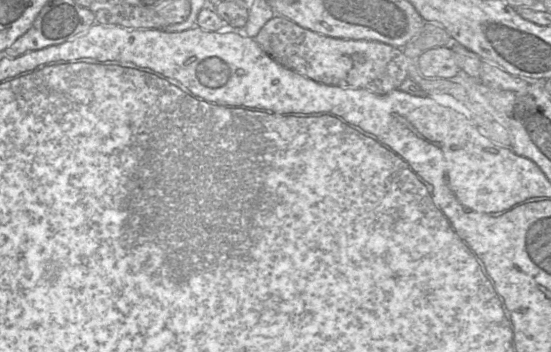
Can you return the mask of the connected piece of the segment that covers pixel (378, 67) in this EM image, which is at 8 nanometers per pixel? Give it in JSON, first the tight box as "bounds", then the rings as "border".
{"bounds":[253,17,408,95],"border":[[[273,17],[253,39],[283,67],[325,85],[386,95],[399,90],[408,78],[407,58],[400,48],[377,41],[325,36],[302,28],[285,17]]]}

